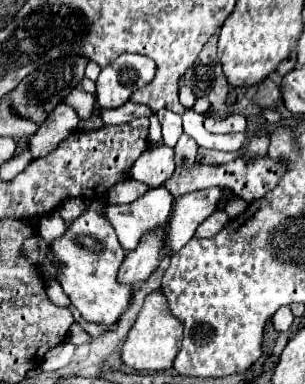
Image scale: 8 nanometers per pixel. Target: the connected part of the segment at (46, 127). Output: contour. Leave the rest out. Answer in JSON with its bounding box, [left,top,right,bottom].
[30,103,78,157]

